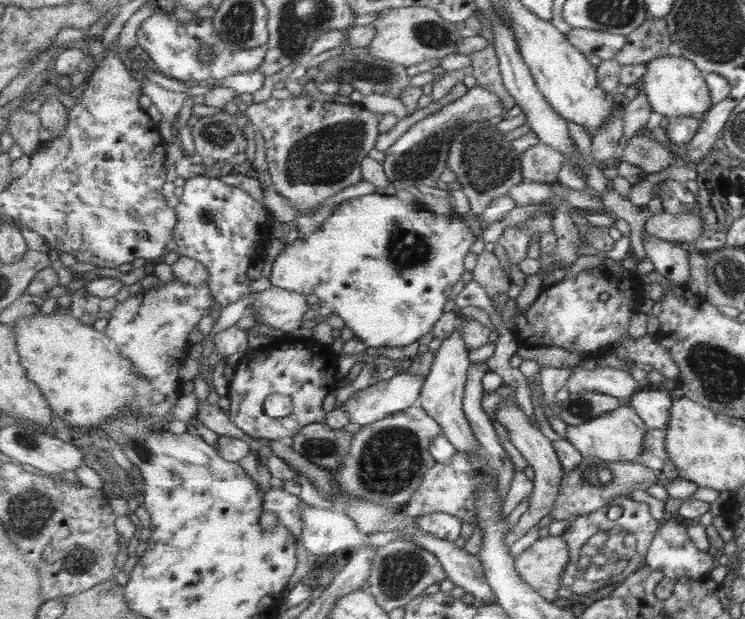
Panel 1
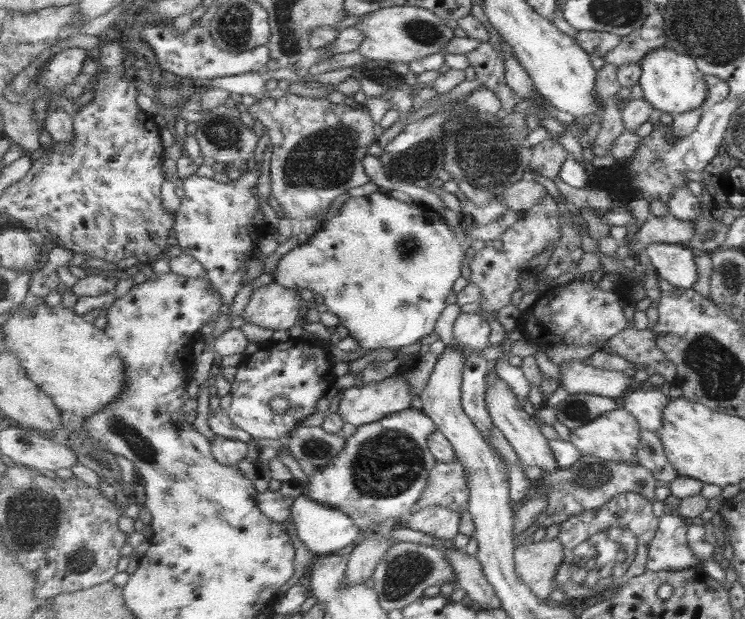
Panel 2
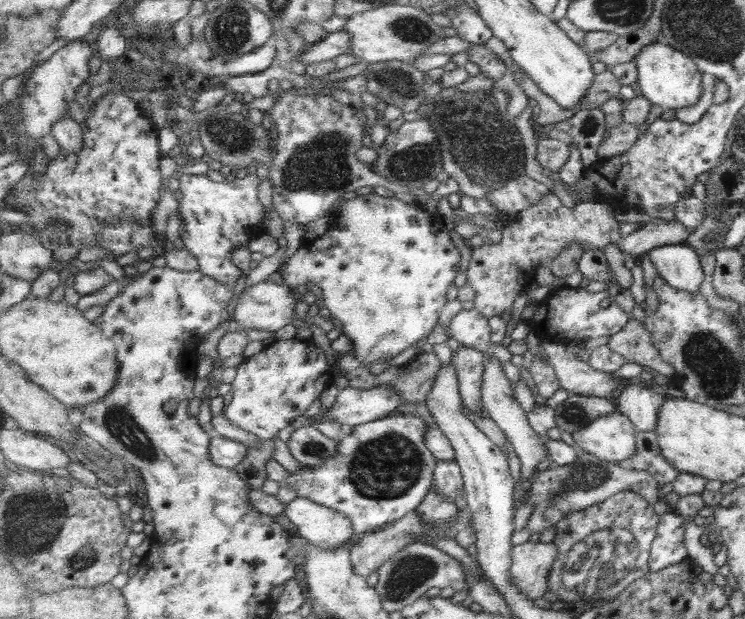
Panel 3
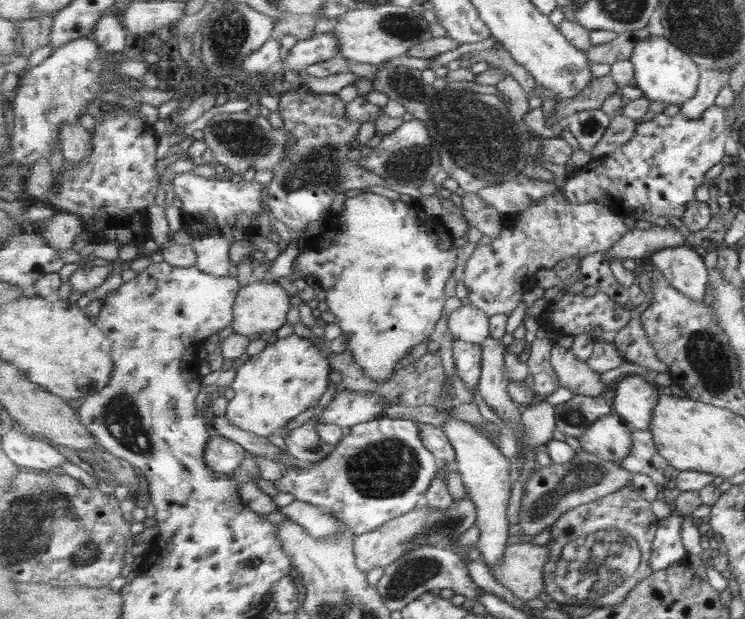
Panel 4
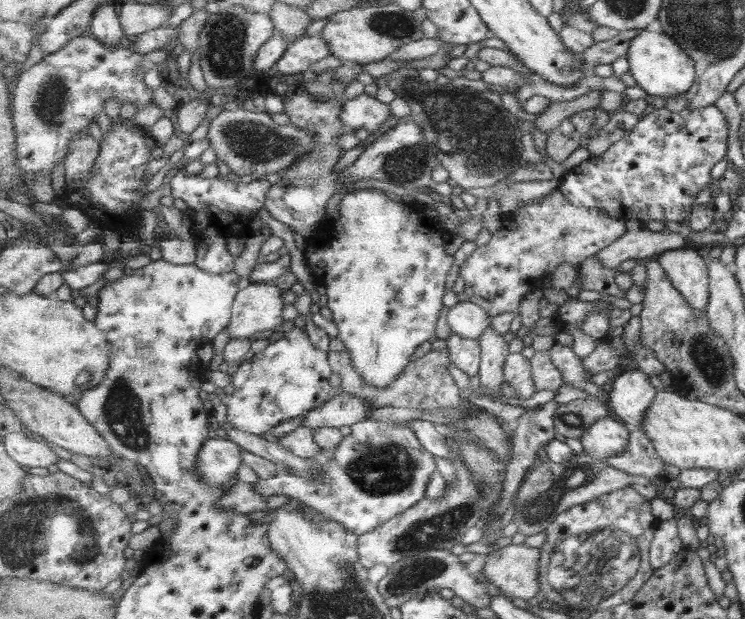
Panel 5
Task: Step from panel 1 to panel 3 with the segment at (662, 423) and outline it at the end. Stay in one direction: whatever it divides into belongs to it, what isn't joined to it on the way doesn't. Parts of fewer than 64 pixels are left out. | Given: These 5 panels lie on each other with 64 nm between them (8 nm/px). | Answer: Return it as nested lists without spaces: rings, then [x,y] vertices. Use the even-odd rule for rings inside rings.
[[[644,380],[640,384],[626,385],[617,398],[617,410],[624,412],[635,425],[637,431],[655,431],[658,425],[659,411],[664,403],[663,390]]]

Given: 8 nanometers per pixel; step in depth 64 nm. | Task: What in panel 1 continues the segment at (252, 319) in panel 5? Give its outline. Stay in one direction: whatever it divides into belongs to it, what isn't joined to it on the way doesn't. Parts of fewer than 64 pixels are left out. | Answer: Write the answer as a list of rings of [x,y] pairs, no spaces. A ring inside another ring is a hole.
[[[271,287],[254,294],[253,311],[255,320],[278,328],[283,332],[293,332],[303,326],[303,320],[310,317],[316,308],[309,305],[307,296],[283,288]]]

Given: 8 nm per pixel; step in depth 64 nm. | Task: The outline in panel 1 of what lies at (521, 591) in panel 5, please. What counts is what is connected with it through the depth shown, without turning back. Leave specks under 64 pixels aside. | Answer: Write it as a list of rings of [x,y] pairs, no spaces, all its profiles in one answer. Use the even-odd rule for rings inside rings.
[[[563,536],[538,538],[516,558],[516,569],[542,597],[555,602],[570,554]]]

